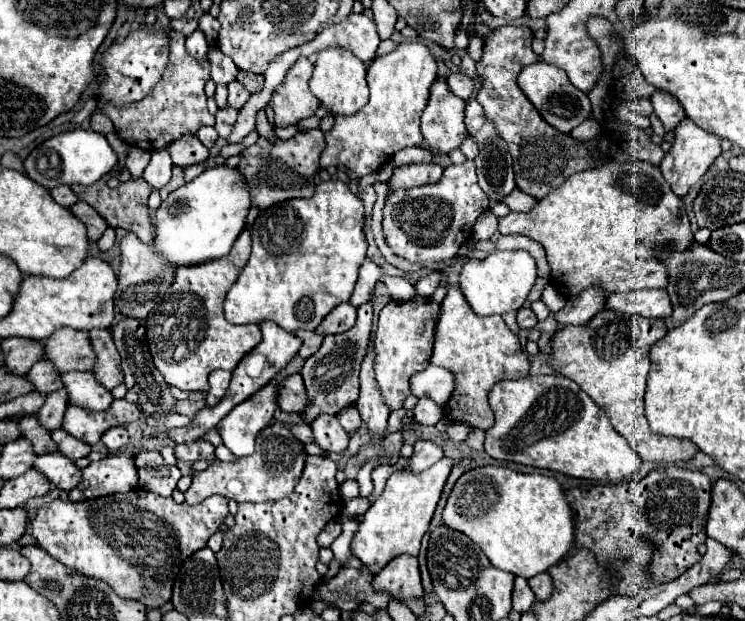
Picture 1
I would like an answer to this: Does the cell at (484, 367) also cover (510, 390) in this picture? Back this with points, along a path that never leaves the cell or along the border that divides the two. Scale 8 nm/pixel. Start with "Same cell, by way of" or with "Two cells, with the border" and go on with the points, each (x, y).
Two cells, with the border (486, 432), (495, 423), (492, 408), (488, 403), (488, 393), (492, 390), (492, 387), (503, 380), (521, 379), (528, 376)

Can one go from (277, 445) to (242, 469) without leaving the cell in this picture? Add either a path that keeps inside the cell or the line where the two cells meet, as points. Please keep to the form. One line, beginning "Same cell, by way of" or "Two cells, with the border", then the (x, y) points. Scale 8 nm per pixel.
Same cell, by way of (265, 468)

